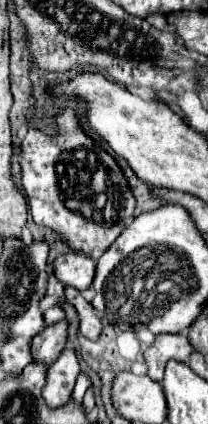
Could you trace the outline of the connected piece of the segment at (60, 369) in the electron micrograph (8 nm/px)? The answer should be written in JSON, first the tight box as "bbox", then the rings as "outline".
{"bbox":[42,348,80,408],"outline":[[[72,348],[62,350],[58,360],[48,370],[48,384],[44,386],[44,394],[42,394],[50,404],[50,408],[62,406],[70,398],[78,372],[80,372],[80,364],[76,352]]]}

